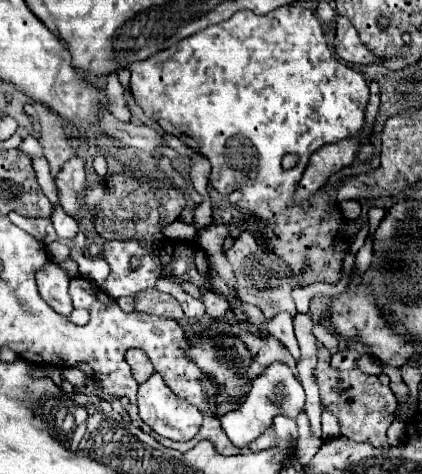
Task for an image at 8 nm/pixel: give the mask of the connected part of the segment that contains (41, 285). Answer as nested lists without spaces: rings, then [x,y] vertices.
[[[48,262],[38,274],[36,274],[36,280],[38,280],[38,290],[40,290],[40,296],[46,300],[48,306],[52,306],[60,316],[68,318],[70,312],[74,310],[72,308],[72,298],[68,294],[68,274],[58,268],[58,264],[54,262]]]

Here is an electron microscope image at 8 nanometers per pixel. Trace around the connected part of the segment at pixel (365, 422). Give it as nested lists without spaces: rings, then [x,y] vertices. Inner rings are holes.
[[[320,344],[320,354],[318,354],[318,366],[316,366],[316,380],[320,386],[320,402],[332,412],[336,412],[342,428],[342,436],[354,440],[354,442],[370,442],[376,448],[388,448],[386,440],[386,430],[394,420],[394,412],[398,408],[398,400],[390,386],[384,386],[376,376],[368,376],[360,372],[358,368],[354,370],[332,370],[330,368],[330,352]]]

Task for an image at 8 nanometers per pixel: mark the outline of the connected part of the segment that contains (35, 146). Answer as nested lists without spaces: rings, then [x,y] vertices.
[[[24,136],[24,140],[22,140],[22,144],[18,146],[18,152],[20,154],[26,154],[28,158],[44,158],[44,148],[42,148],[42,144],[40,144],[40,140],[38,138],[34,138],[34,136]]]

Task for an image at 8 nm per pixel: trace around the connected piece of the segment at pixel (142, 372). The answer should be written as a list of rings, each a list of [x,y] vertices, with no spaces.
[[[130,350],[126,354],[126,362],[130,364],[132,368],[132,376],[136,382],[146,382],[152,374],[152,364],[146,356],[146,352],[140,352],[140,350]]]

